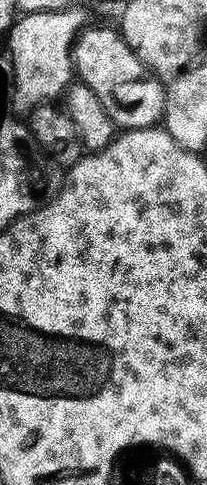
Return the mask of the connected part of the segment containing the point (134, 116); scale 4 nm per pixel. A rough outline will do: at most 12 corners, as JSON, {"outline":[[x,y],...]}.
{"outline":[[92,27],[76,76],[114,126],[164,118],[167,89],[120,32]]}

